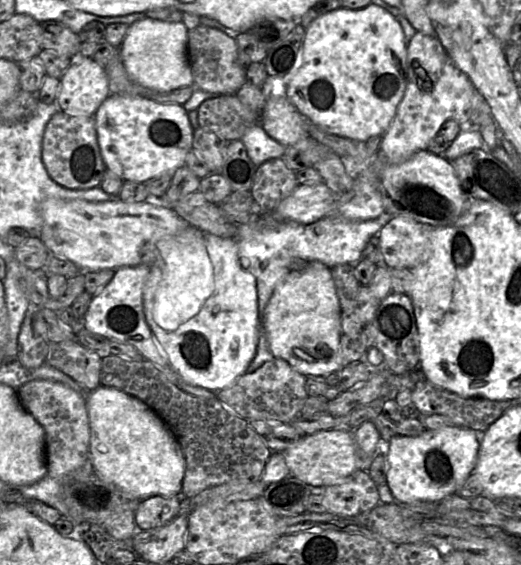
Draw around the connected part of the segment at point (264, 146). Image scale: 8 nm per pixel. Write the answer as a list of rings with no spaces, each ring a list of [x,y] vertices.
[[[260,124],[250,127],[239,140],[256,167],[269,159],[282,157],[286,151],[286,147],[267,135]]]

